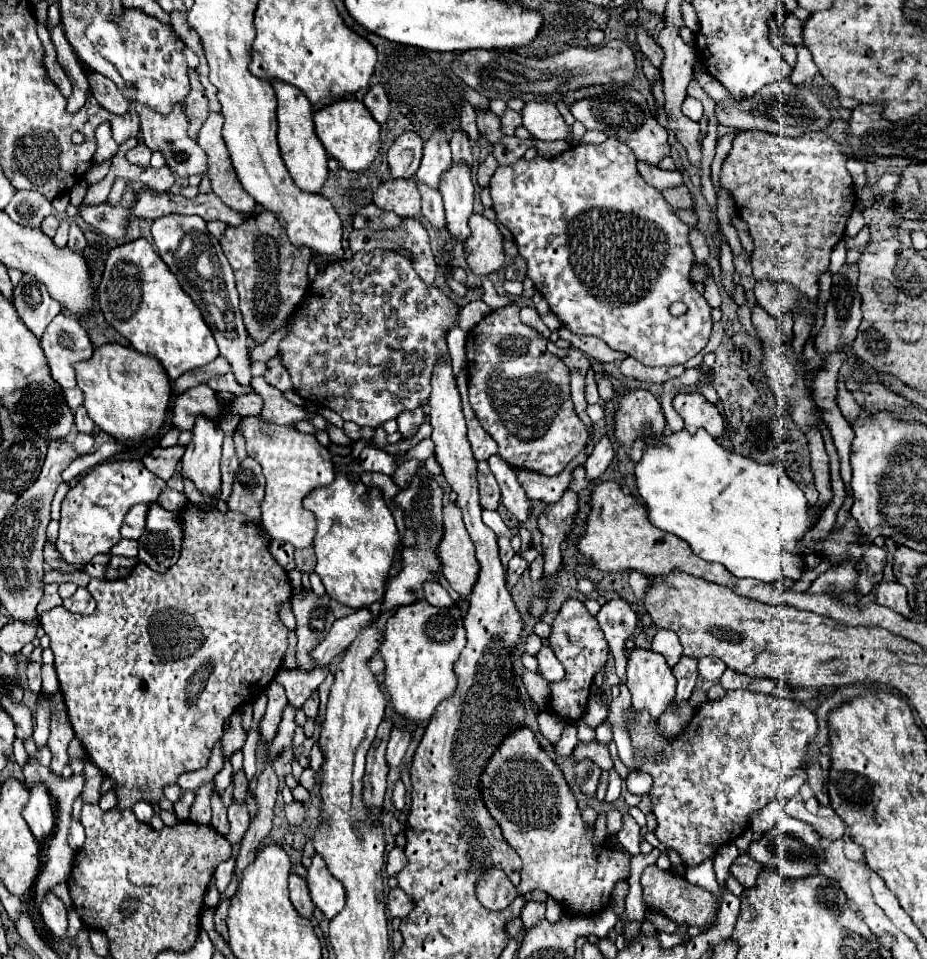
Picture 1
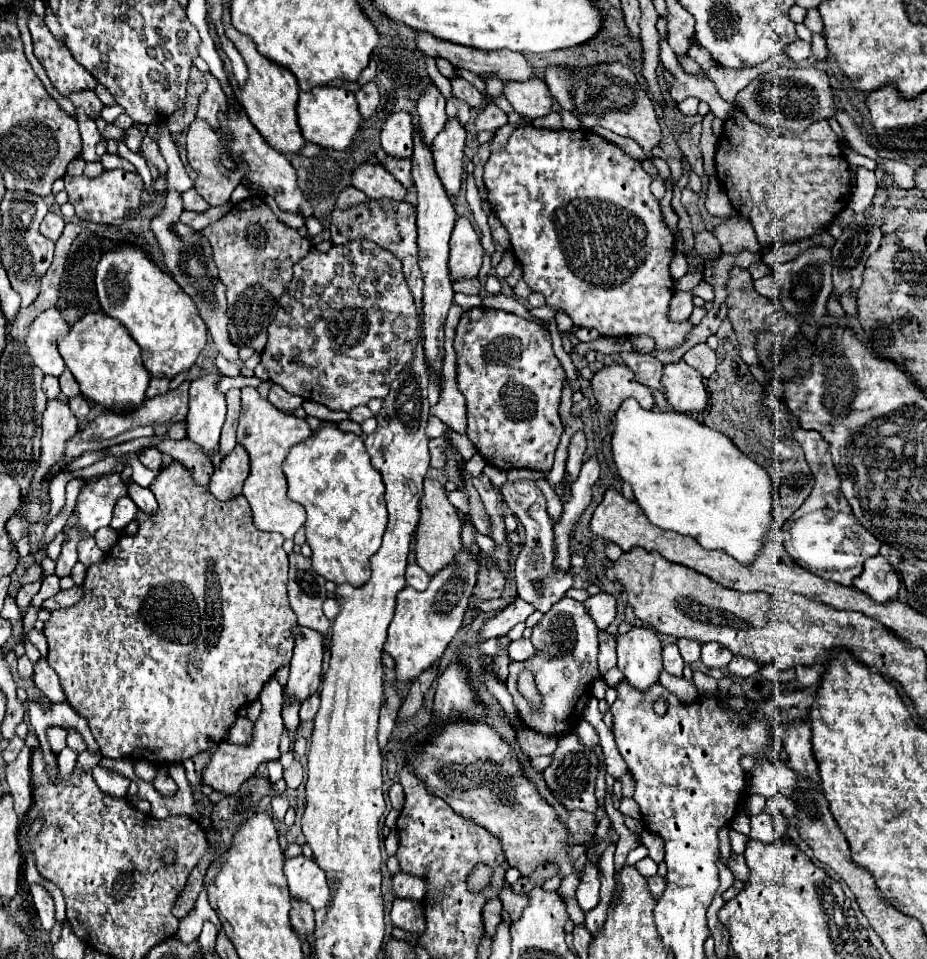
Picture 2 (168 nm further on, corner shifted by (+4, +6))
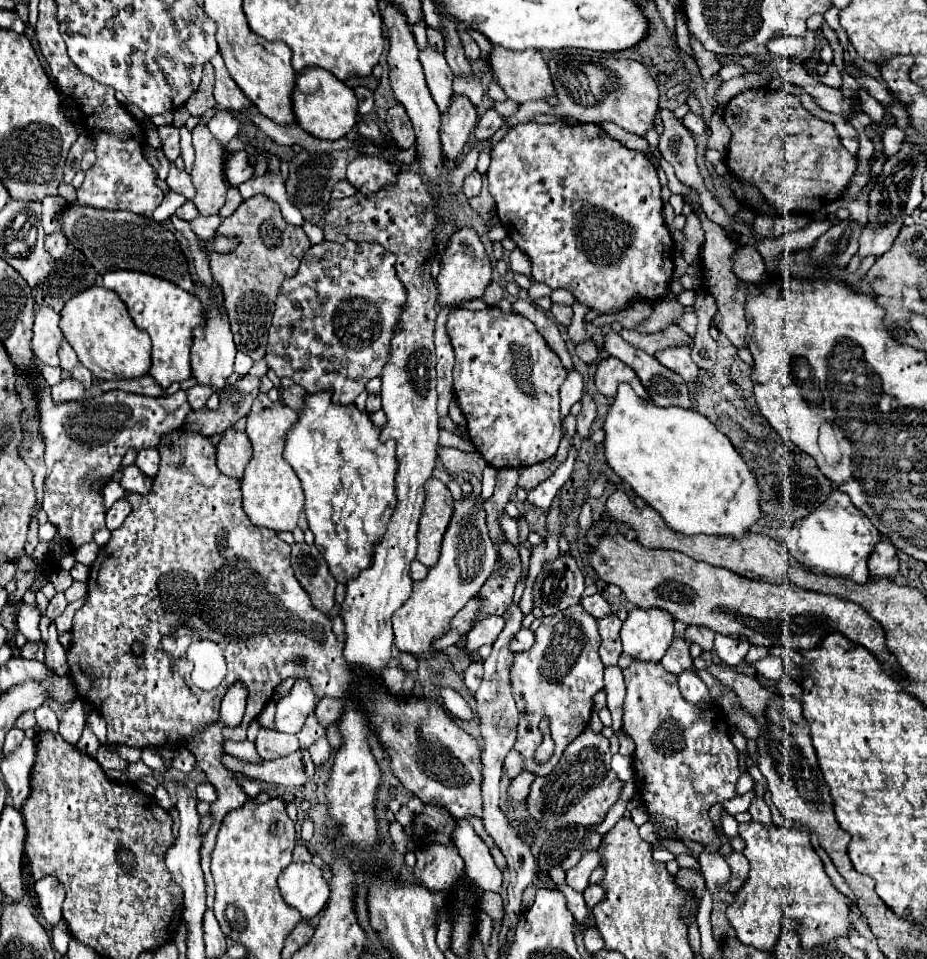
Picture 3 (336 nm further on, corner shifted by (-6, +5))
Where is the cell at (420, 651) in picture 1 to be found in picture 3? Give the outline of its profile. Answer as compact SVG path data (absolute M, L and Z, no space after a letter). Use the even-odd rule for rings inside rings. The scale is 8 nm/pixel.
M469 495L455 499L453 515L443 537L439 561L429 569L423 581L413 583L413 593L393 615L395 645L399 651L413 653L417 657L429 657L431 641L447 633L451 617L465 607L469 599L477 595L481 585L493 573L497 563L497 551L491 543L485 523L483 503L473 501Z

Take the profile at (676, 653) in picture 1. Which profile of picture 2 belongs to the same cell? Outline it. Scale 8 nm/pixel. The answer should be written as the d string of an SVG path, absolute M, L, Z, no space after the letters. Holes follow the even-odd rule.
M677 644L663 646L663 666L673 676L683 676L683 658L677 650Z

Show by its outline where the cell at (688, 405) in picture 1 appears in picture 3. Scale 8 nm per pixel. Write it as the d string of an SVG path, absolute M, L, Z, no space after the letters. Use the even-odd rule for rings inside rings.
M677 345L677 347L657 351L655 359L667 369L679 373L687 383L697 381L699 377L699 367L691 359L691 345Z

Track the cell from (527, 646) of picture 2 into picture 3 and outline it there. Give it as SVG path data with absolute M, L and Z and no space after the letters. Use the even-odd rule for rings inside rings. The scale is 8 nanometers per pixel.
M523 627L523 629L513 637L513 641L511 641L511 651L521 653L521 651L531 649L531 645L533 645L533 631Z

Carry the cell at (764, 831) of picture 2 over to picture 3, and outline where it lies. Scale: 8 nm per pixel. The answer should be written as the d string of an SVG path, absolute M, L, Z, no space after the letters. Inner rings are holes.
M755 795L755 797L751 799L749 813L751 813L753 821L759 821L759 823L763 823L763 825L773 825L773 821L771 821L771 813L769 813L769 807L767 807L767 803L763 801L763 797L757 797L757 795Z

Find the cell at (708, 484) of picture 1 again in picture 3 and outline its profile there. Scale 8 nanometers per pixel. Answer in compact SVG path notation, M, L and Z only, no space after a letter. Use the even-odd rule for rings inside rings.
M621 383L603 421L605 461L631 485L631 489L661 513L665 523L685 535L725 535L743 537L761 517L759 487L731 441L701 413L683 407L657 407L633 393L631 385Z

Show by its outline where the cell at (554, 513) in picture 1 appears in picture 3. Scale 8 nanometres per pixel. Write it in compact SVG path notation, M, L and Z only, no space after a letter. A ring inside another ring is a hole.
M587 391L581 397L581 405L583 407L581 407L579 415L577 415L577 431L579 431L581 437L589 437L589 427L591 427L591 423L595 419L597 411L595 411L595 403L593 403L593 399L591 399L591 395Z

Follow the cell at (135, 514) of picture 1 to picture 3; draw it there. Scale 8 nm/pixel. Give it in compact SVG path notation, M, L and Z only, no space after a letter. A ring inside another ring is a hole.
M125 499L115 501L115 505L111 505L111 509L105 513L105 525L107 529L117 529L119 525L123 525L127 513L131 513L131 505Z

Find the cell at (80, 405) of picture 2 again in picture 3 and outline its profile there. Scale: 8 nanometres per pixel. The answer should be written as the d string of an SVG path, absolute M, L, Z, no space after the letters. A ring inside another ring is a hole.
M81 363L71 371L71 375L73 375L75 379L79 379L85 387L91 387L91 385L93 385L93 375L91 375L91 371L89 371L85 365L81 365Z

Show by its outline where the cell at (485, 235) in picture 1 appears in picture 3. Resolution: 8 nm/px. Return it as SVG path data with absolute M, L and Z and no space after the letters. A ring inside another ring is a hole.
M463 227L451 237L451 245L447 245L447 253L443 255L443 265L437 273L437 305L439 307L455 307L463 301L481 299L485 287L491 283L491 263L485 253L485 247L471 227Z

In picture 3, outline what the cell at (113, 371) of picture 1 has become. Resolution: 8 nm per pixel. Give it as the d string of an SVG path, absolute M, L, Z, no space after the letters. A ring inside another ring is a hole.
M93 285L73 295L61 309L61 331L75 349L79 361L97 379L131 379L143 377L149 371L149 335L141 333L135 327L127 305L117 297L115 291L109 291L101 285Z

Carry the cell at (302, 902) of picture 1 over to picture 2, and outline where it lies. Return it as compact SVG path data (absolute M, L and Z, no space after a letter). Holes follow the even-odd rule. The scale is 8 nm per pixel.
M291 898L291 924L299 932L301 940L307 938L315 930L315 910L309 908L303 900L293 900Z

